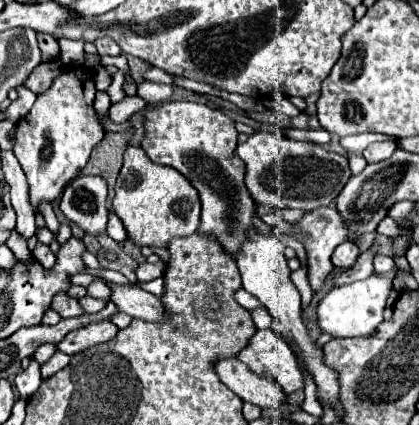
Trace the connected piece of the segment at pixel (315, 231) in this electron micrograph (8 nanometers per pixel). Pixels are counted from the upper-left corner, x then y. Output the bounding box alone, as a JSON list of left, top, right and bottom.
[274,206,346,292]

